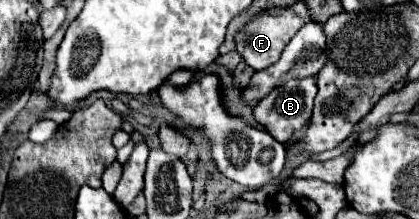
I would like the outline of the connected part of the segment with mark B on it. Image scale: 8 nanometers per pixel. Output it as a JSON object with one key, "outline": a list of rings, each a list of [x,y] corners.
{"outline":[[[314,77],[286,81],[286,85],[274,87],[264,99],[258,101],[258,105],[254,107],[254,117],[268,133],[272,133],[272,137],[276,141],[284,143],[284,141],[288,141],[294,135],[294,131],[306,127],[306,123],[310,121],[312,103],[314,103],[316,93],[318,93],[318,87],[316,87],[316,79]]]}

